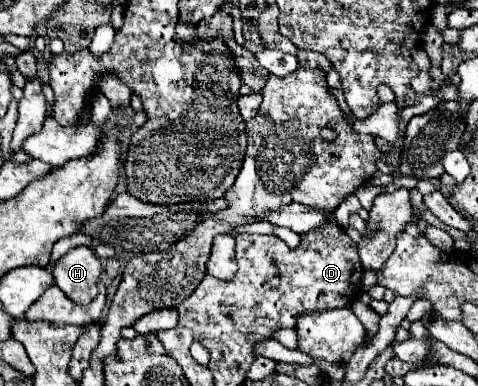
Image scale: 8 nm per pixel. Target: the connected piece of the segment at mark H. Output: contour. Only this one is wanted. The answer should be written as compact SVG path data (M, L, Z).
M86 245L70 249L52 269L56 285L78 305L88 305L98 293L98 281L104 273L100 259Z

